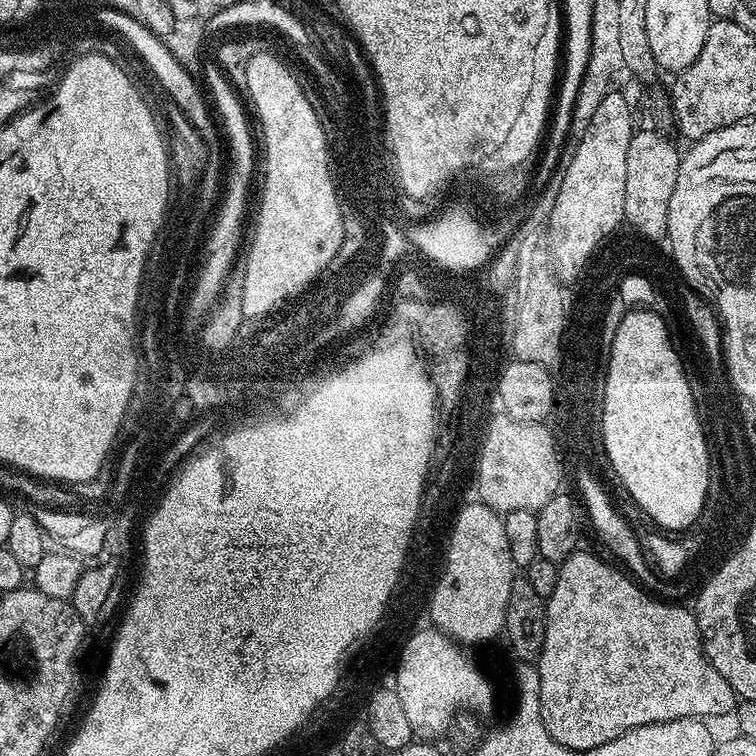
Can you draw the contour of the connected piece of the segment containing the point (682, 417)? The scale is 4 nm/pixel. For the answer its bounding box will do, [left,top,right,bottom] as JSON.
[602,310,710,529]

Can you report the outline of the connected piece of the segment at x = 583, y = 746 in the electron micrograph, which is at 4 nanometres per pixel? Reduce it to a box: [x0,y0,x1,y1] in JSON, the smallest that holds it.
[535,550,738,752]

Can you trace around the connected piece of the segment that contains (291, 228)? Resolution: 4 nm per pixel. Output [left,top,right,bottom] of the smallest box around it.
[244,100,340,314]

